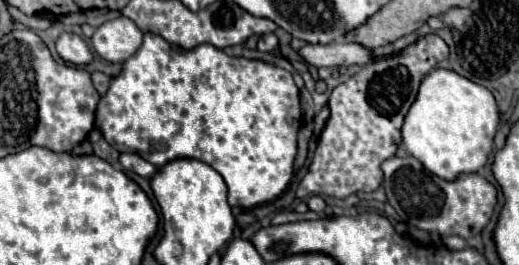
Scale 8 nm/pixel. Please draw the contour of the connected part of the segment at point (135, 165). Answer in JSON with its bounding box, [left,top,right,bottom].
[119,153,159,179]

